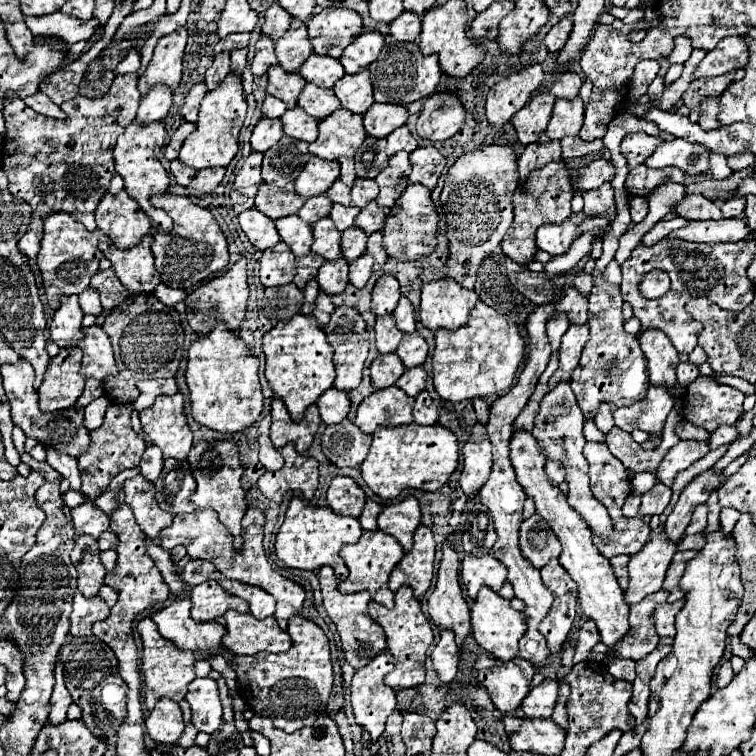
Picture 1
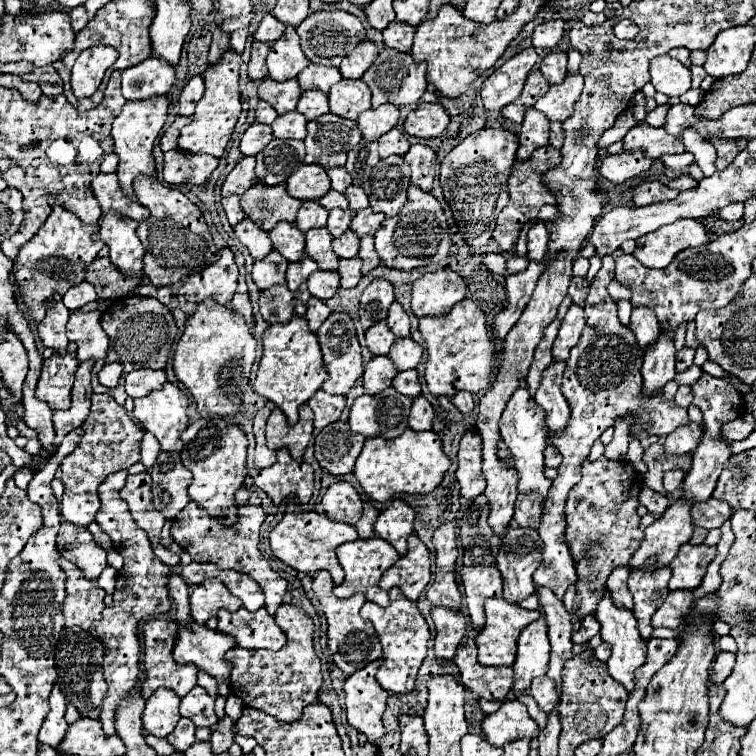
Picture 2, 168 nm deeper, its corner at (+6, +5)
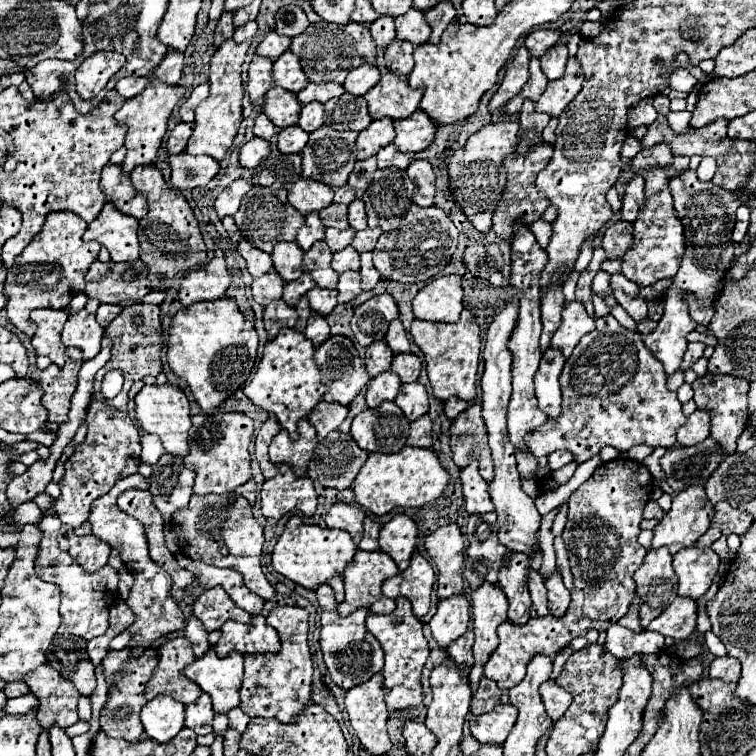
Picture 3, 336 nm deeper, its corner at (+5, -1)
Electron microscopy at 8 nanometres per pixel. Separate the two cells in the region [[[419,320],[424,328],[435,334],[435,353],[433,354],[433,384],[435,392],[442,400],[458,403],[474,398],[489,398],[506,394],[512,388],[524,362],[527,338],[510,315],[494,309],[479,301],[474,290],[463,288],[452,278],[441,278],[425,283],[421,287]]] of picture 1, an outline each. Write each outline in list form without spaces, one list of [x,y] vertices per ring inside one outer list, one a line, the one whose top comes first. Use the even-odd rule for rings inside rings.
[[[441,278],[421,287],[419,320],[424,328],[455,330],[468,322],[471,310],[479,301],[474,290],[463,288],[452,278]]]
[[[478,301],[468,322],[455,330],[437,329],[433,354],[433,384],[442,400],[458,403],[474,398],[506,394],[524,362],[527,338],[510,315]]]

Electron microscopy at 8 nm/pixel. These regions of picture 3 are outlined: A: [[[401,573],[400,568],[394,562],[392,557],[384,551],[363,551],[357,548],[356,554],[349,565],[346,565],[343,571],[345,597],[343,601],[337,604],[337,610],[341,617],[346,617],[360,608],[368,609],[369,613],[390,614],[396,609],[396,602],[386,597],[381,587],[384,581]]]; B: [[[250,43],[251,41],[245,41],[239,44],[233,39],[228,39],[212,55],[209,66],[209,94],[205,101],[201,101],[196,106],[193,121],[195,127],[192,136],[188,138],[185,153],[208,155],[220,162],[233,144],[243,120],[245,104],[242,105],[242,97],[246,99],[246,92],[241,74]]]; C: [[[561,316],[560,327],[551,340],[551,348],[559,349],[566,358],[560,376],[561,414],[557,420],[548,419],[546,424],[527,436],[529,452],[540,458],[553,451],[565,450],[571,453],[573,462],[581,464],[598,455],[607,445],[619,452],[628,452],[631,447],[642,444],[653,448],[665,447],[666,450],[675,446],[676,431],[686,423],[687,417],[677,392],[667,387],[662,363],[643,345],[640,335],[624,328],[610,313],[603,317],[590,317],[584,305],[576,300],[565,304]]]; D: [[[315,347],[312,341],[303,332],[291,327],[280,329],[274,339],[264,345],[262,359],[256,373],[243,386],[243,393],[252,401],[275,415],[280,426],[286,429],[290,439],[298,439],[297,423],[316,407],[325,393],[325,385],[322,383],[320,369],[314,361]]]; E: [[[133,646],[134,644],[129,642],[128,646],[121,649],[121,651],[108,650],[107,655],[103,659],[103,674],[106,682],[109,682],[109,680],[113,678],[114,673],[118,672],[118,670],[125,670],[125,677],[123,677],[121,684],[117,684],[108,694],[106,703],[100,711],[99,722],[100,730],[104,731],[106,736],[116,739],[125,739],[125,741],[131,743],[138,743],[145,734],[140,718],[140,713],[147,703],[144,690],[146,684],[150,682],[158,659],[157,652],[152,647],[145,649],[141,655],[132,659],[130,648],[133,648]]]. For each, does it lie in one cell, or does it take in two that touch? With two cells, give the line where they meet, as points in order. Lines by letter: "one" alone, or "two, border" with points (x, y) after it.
A: one
B: one
C: two, border (595, 317), (593, 329), (573, 347), (566, 358)
D: one
E: one

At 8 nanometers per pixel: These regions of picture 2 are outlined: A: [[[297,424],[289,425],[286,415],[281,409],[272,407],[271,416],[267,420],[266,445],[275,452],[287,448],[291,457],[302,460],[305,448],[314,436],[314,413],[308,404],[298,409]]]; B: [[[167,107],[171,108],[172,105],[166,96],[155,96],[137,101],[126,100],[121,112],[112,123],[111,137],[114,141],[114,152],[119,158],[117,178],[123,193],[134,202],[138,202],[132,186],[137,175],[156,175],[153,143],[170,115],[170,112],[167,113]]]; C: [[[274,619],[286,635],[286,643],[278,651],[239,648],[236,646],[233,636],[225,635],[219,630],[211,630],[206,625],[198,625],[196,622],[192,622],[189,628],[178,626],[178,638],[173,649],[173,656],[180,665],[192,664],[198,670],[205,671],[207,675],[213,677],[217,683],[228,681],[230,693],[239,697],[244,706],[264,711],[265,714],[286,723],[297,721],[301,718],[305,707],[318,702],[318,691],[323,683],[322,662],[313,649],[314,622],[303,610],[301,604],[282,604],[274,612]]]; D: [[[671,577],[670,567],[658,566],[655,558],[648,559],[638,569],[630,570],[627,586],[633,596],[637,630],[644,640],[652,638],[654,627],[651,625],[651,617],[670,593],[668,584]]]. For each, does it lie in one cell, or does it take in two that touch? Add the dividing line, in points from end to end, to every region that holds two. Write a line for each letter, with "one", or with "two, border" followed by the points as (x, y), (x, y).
A: one
B: one
C: two, border (236, 646), (225, 655), (225, 658), (231, 664), (228, 680)
D: one

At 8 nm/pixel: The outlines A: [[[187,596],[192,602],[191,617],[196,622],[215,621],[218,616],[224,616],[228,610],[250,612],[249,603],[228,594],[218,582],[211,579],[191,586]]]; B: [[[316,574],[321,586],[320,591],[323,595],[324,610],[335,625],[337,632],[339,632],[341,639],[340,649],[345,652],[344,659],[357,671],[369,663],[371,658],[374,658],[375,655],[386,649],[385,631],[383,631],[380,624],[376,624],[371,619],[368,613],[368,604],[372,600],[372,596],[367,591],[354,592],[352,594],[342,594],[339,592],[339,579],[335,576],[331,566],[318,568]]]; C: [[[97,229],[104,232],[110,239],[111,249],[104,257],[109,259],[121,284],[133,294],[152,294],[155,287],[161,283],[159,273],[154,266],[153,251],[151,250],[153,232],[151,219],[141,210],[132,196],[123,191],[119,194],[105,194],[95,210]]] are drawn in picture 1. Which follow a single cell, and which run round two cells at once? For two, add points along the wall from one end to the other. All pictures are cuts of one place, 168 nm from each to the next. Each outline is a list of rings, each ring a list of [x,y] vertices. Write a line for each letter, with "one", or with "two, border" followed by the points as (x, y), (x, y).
A: one
B: one
C: two, border (151, 232), (146, 233), (134, 245), (125, 249), (111, 244)

